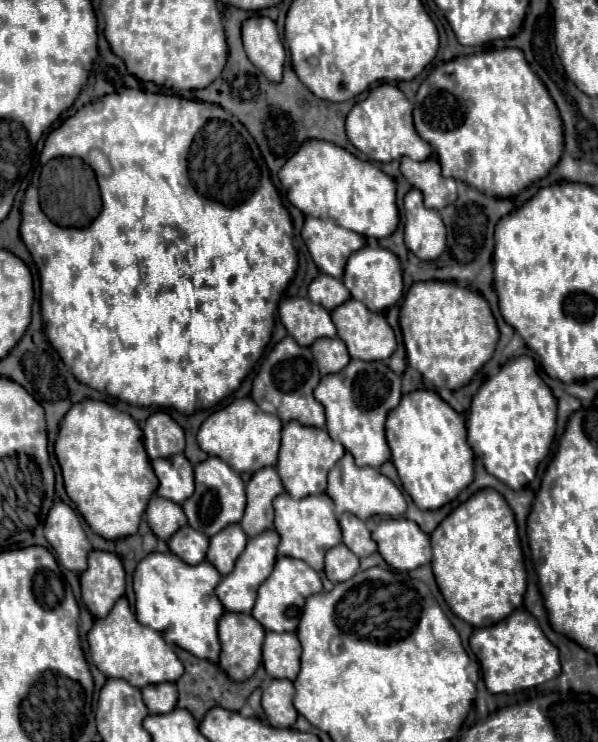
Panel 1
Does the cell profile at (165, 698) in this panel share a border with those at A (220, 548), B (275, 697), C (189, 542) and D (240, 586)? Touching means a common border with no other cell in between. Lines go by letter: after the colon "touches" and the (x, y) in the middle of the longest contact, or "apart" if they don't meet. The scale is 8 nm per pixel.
A: apart
B: apart
C: apart
D: apart

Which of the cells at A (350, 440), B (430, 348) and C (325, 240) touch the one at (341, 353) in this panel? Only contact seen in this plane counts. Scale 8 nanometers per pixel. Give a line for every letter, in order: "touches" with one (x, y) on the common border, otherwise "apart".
A: touches (338, 371)
B: apart
C: apart

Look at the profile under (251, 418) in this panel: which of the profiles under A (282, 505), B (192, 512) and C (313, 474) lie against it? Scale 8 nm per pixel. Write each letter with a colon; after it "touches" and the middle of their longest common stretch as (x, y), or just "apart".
A: apart
B: touches (225, 463)
C: touches (279, 444)

